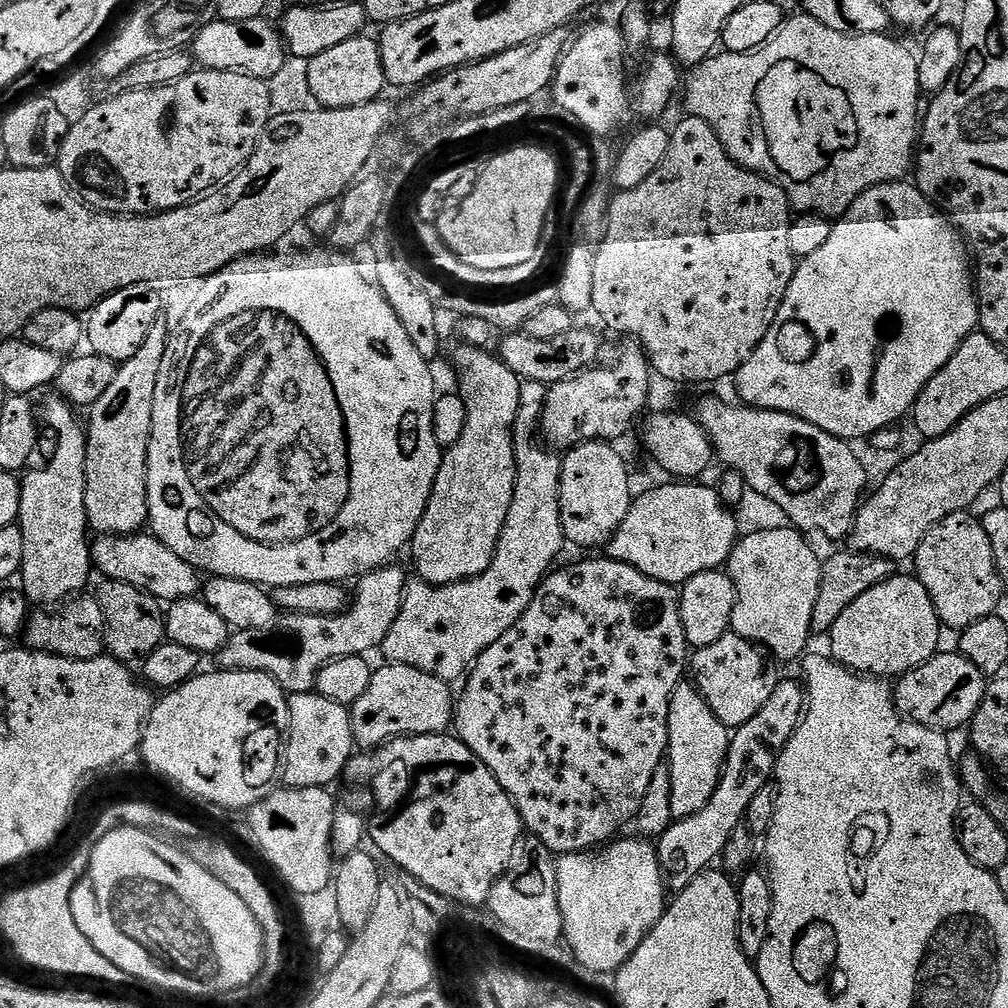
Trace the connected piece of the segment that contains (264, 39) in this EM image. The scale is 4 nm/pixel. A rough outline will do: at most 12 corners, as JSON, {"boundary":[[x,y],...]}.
{"boundary":[[268,18],[200,29],[201,69],[265,82],[282,70],[284,37]]}

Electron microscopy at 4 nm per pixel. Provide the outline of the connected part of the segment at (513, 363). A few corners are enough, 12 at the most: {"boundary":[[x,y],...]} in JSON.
{"boundary":[[508,334],[498,355],[524,380],[554,385],[593,367],[600,340]]}

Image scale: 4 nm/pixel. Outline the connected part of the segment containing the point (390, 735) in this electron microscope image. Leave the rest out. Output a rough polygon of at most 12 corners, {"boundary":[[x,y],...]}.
{"boundary":[[381,663],[350,706],[361,749],[435,736],[454,692],[426,670]]}

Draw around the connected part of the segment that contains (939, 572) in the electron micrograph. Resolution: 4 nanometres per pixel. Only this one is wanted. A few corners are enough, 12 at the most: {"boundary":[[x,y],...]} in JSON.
{"boundary":[[968,510],[922,538],[914,575],[945,629],[993,615],[990,538]]}

